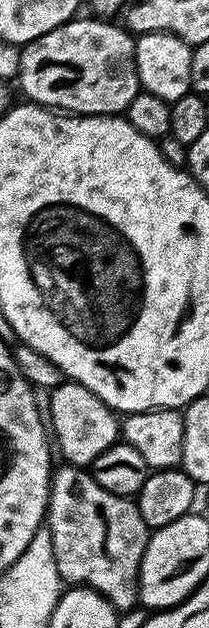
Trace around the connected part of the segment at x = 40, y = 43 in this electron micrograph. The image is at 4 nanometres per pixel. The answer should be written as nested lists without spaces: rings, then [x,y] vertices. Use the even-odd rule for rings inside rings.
[[[84,16],[71,19],[64,25],[58,26],[52,32],[45,33],[37,39],[27,43],[22,49],[21,56],[21,68],[19,69],[19,76],[17,79],[18,85],[21,84],[21,88],[25,95],[23,95],[28,101],[34,102],[36,105],[45,106],[47,109],[54,109],[59,112],[68,112],[77,116],[85,114],[89,115],[105,115],[110,114],[112,116],[120,115],[124,113],[129,104],[133,102],[133,98],[141,92],[139,85],[139,77],[136,72],[135,62],[135,43],[134,37],[124,28],[117,27],[101,18],[90,16],[91,18],[83,18]]]

